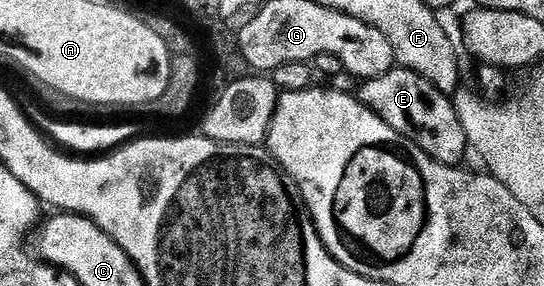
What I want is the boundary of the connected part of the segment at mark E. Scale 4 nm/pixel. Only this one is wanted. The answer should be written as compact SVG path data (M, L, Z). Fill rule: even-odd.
M395 66L388 74L365 81L361 88L362 103L370 105L371 110L381 120L392 126L392 130L396 130L408 140L413 140L432 159L439 160L442 164L458 166L463 163L462 151L467 151L468 148L464 126L460 126L454 100L441 93L432 82L404 67Z

